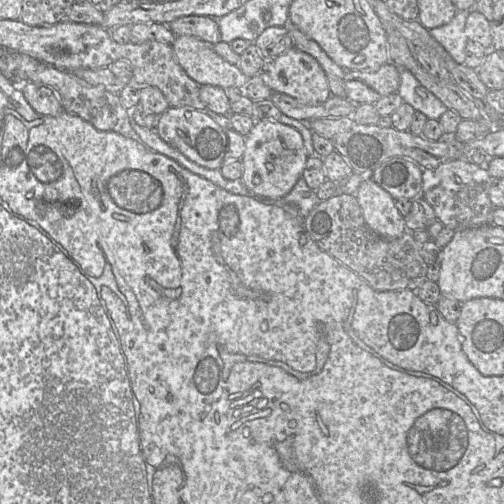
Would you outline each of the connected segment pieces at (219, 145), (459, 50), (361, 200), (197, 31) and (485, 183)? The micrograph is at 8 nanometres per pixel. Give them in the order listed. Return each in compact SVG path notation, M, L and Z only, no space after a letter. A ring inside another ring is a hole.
M169 107L159 116L158 135L191 161L209 169L220 169L227 160L239 160L245 150L245 137L225 129L203 112L191 107Z
M457 11L455 17L448 24L429 30L430 35L459 64L464 64L466 58L465 48L468 38L465 34L465 24L470 11Z
M367 176L355 194L367 226L385 239L400 237L405 231L405 218L399 213L392 196Z
M183 16L171 22L168 27L176 36L194 36L210 44L222 41L218 20L213 17Z
M457 159L423 169L421 196L432 206L437 220L454 231L482 226L491 223L494 207L489 198L489 189L492 180L486 166Z

